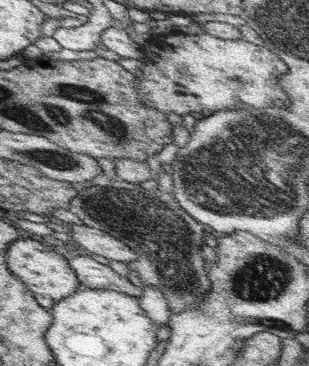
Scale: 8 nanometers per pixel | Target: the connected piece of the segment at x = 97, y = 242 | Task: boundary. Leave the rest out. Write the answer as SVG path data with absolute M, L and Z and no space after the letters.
M82 224L70 227L70 235L76 241L76 247L82 247L90 253L102 256L108 260L132 263L137 259L135 252L108 232L88 227Z

